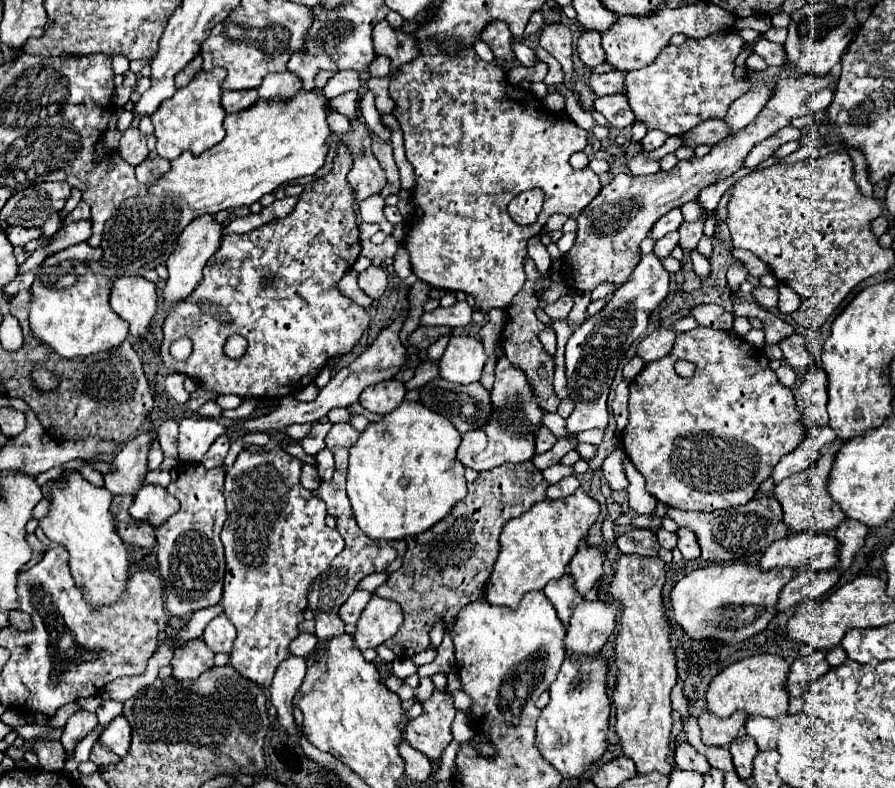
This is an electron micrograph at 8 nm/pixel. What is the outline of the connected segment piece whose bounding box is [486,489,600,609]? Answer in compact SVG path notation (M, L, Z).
M576 489L576 493L568 497L544 499L524 515L508 521L500 535L500 555L486 585L486 601L490 605L516 609L522 595L528 591L542 591L548 581L560 579L582 539L586 539L590 527L596 523L598 513L598 501L582 489Z

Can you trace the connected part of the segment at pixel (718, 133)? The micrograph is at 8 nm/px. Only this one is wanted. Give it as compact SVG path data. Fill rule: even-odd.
M708 119L704 123L700 123L696 129L688 131L682 135L682 143L686 147L692 147L696 149L698 145L710 145L714 147L716 143L720 143L728 133L728 127L724 121L720 119Z

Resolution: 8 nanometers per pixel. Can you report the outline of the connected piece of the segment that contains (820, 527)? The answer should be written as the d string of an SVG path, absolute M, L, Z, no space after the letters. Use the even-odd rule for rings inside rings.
M836 439L834 445L822 453L820 461L816 461L802 473L796 473L796 475L784 479L782 483L778 483L774 487L772 495L780 501L782 511L784 511L784 523L790 531L816 531L816 533L832 535L836 531L836 527L846 519L844 513L840 511L840 507L830 499L830 495L826 491L826 481L828 481L828 473L832 469L834 453L840 449L840 445L842 445L842 441Z

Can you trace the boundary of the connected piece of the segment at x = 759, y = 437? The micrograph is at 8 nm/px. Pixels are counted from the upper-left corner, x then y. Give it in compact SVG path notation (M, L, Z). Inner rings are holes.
M696 327L692 331L686 331L686 333L680 333L676 337L676 343L674 343L674 351L658 361L652 361L648 363L636 379L632 379L630 383L630 419L628 419L628 425L626 429L622 431L622 445L624 445L624 451L626 455L630 457L632 465L644 475L646 479L646 491L656 497L660 503L668 505L668 507L676 507L676 509L684 509L684 511L716 511L716 509L726 509L726 507L738 507L738 505L744 505L748 503L750 499L756 497L758 493L758 487L762 481L766 481L774 469L774 465L780 461L782 455L790 453L792 449L796 449L796 445L804 439L804 429L802 425L798 423L800 419L800 411L796 407L796 401L794 401L794 395L788 387L784 387L776 373L770 369L768 365L768 357L764 353L764 349L760 347L752 347L748 345L744 339L738 339L734 335L730 335L728 331L716 331L716 329L710 329L710 327ZM678 359L686 359L690 363L696 365L696 373L686 379L686 377L680 377L676 371L674 371L674 363Z

